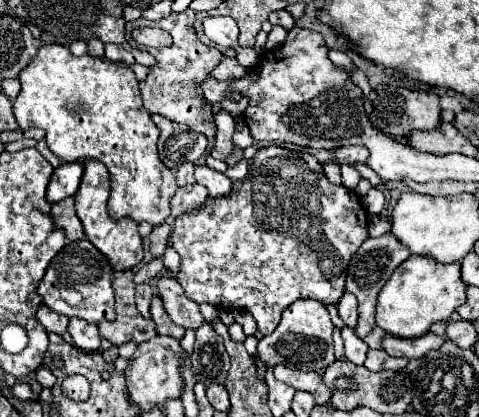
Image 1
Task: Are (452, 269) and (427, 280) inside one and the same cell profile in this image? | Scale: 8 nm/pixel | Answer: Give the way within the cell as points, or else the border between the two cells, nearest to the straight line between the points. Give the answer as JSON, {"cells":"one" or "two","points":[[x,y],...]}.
{"cells":"one","points":[[441,282]]}

